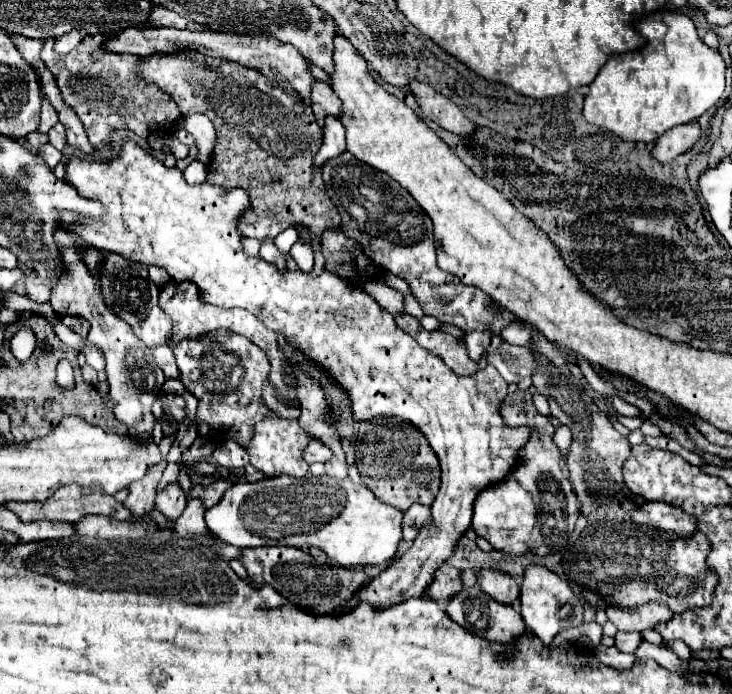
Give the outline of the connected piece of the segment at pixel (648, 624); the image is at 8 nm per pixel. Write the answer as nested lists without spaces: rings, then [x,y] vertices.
[[[650,602],[634,608],[606,608],[610,622],[622,632],[642,632],[646,628],[654,628],[656,622],[668,620],[672,616],[666,604]]]

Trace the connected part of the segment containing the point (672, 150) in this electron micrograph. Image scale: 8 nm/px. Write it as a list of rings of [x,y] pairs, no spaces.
[[[696,122],[670,128],[668,132],[664,132],[664,136],[656,140],[652,156],[664,164],[672,162],[676,156],[692,150],[700,138],[702,138],[702,128]]]

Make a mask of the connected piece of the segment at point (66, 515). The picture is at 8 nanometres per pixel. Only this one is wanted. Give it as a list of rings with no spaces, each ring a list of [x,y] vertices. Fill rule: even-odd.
[[[70,484],[70,486],[62,486],[60,490],[54,492],[54,496],[50,496],[46,502],[8,502],[4,504],[8,510],[12,510],[14,514],[18,514],[18,518],[22,522],[34,522],[34,520],[50,520],[50,522],[78,522],[84,516],[90,514],[102,514],[114,520],[126,520],[130,516],[130,512],[122,506],[122,502],[116,502],[114,496],[108,496],[104,492],[100,492],[100,488],[92,488],[90,494],[82,494],[80,486]]]

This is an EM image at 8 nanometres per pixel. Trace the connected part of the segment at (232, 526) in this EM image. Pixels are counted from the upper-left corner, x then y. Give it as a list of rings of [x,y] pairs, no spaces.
[[[278,476],[264,478],[260,482],[234,484],[224,492],[224,498],[208,508],[208,528],[224,542],[236,548],[258,548],[258,546],[296,546],[296,548],[320,548],[334,564],[344,568],[354,566],[384,566],[398,550],[402,540],[402,512],[394,506],[380,502],[366,486],[354,484],[348,478],[338,480],[324,476]]]

